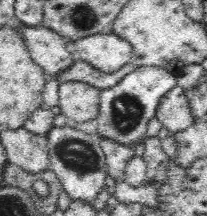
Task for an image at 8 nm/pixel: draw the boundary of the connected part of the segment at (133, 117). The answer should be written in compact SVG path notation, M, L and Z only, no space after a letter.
M155 66L137 68L132 74L120 79L114 87L102 89L98 95L100 107L96 121L99 138L110 139L128 147L145 139L148 121L155 117L160 98L176 86L177 74Z

